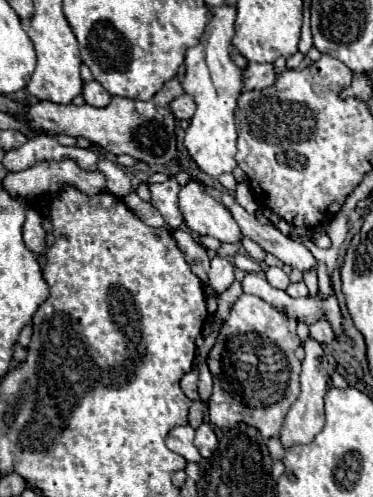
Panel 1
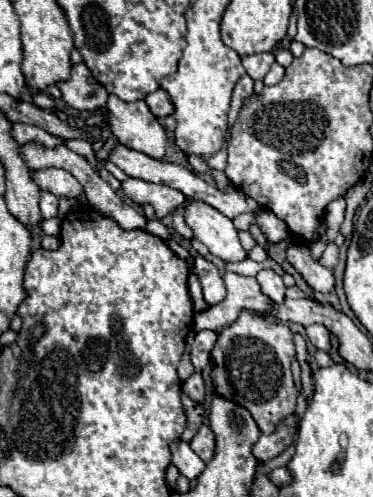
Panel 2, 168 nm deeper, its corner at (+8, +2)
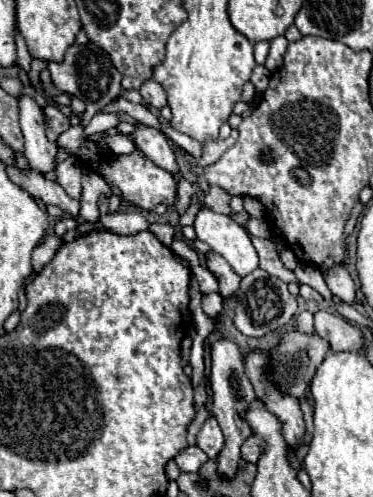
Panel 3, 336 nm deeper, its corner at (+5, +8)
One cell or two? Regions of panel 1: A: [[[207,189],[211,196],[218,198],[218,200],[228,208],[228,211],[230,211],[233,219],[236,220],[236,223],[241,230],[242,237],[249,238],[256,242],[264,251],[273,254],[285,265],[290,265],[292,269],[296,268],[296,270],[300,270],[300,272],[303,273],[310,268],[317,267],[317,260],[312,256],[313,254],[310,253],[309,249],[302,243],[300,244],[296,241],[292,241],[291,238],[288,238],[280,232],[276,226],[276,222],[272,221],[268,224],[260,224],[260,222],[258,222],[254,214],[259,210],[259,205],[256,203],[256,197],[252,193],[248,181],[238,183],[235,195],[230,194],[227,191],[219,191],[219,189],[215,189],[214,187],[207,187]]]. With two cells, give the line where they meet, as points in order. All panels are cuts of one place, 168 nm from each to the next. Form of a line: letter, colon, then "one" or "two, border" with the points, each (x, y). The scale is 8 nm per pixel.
A: two, border (235, 195), (234, 198), (253, 215)

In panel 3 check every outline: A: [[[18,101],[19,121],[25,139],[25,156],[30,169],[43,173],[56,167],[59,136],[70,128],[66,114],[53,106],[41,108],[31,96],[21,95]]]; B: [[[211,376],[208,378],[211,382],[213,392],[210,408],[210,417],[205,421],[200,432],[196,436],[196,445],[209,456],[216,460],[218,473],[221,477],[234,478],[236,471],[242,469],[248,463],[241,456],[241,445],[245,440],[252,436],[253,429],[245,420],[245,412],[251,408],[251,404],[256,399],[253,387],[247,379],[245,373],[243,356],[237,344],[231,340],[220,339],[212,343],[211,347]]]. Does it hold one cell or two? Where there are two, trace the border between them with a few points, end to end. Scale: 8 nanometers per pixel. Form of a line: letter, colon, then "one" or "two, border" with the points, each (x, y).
A: two, border (42, 108), (45, 136), (55, 144)
B: two, border (210, 415), (216, 420), (223, 436), (223, 445), (216, 459)

